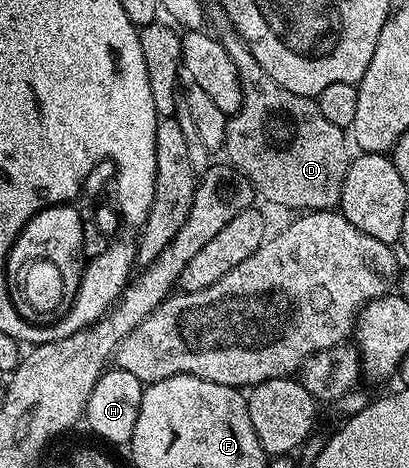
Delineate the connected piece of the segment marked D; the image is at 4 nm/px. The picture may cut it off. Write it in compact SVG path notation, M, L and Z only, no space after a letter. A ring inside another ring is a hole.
M223 25L217 31L217 38L233 57L233 65L237 65L239 80L243 86L243 104L237 113L227 120L227 142L225 154L227 153L230 166L246 177L256 192L263 195L271 203L279 207L292 207L295 213L306 213L308 211L330 211L338 208L341 197L341 185L345 181L345 173L349 169L353 155L347 152L349 139L344 128L333 125L322 114L318 102L312 96L289 93L289 89L281 89L257 65L257 57L247 47L247 43L235 32L230 25Z

